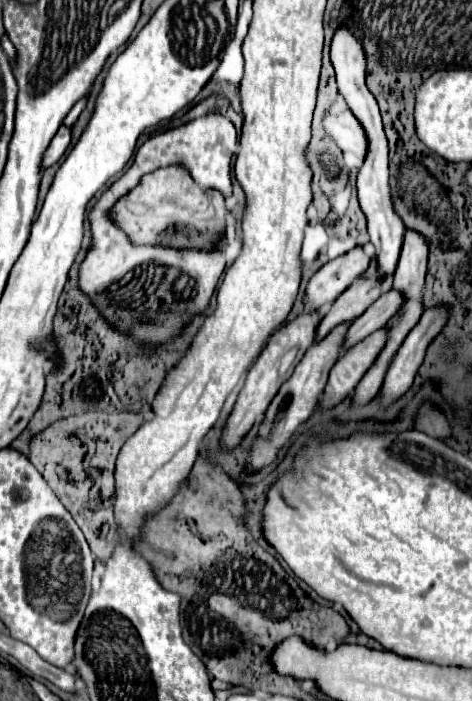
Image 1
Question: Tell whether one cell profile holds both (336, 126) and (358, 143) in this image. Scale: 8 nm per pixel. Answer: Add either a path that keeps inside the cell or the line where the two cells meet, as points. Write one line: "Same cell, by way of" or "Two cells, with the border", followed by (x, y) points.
Same cell, by way of (347, 134)

